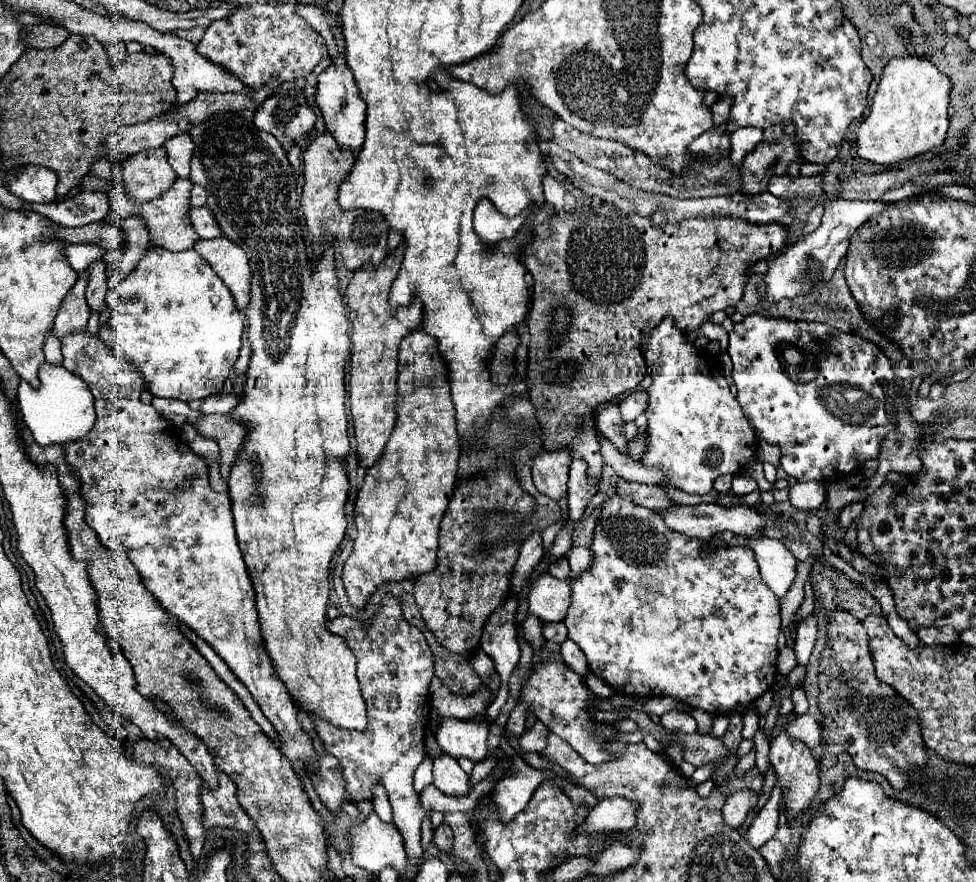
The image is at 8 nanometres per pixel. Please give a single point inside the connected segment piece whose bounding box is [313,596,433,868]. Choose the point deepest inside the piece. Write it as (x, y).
(394, 674)

